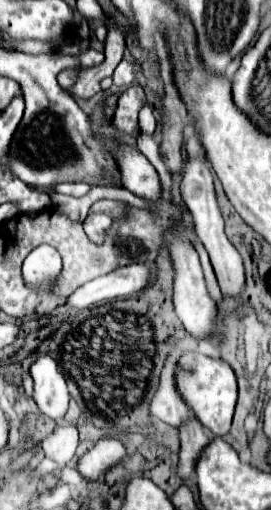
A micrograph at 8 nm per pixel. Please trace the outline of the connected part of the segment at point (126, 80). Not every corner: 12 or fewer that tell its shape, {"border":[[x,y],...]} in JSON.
{"border":[[123,60],[113,72],[113,86],[127,88],[135,66]]}

